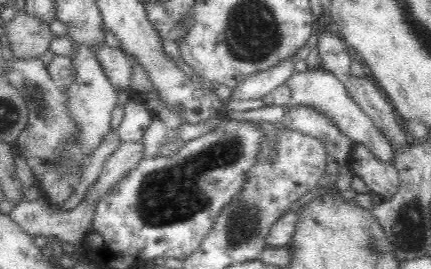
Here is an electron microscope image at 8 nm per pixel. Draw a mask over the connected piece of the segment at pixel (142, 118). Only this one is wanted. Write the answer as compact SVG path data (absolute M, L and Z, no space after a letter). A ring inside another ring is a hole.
M133 101L125 104L123 106L123 119L117 130L121 143L142 142L154 116L153 112L147 110L146 104L137 104Z

